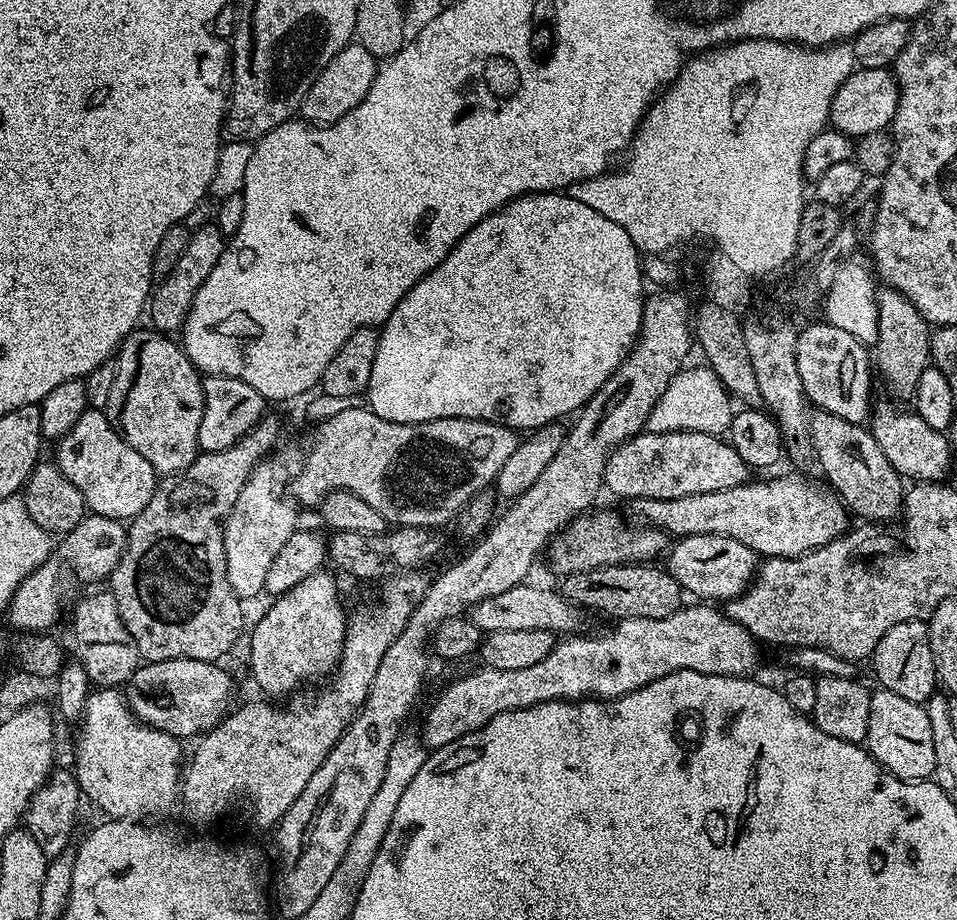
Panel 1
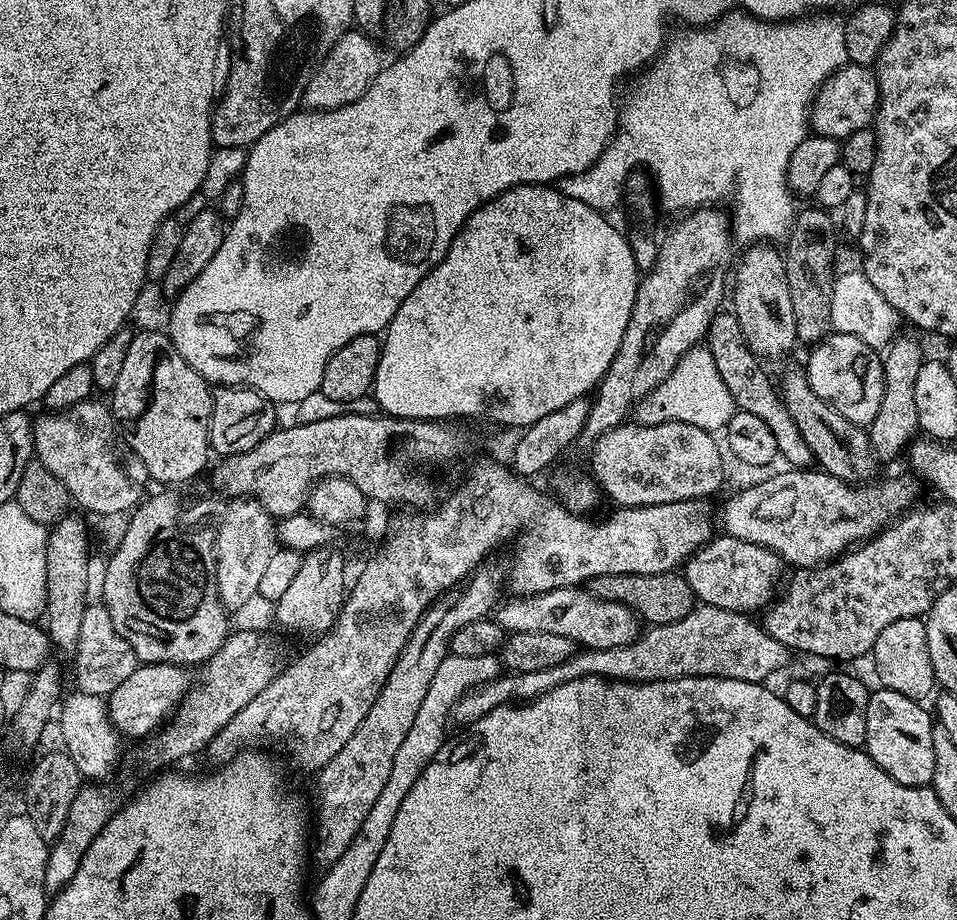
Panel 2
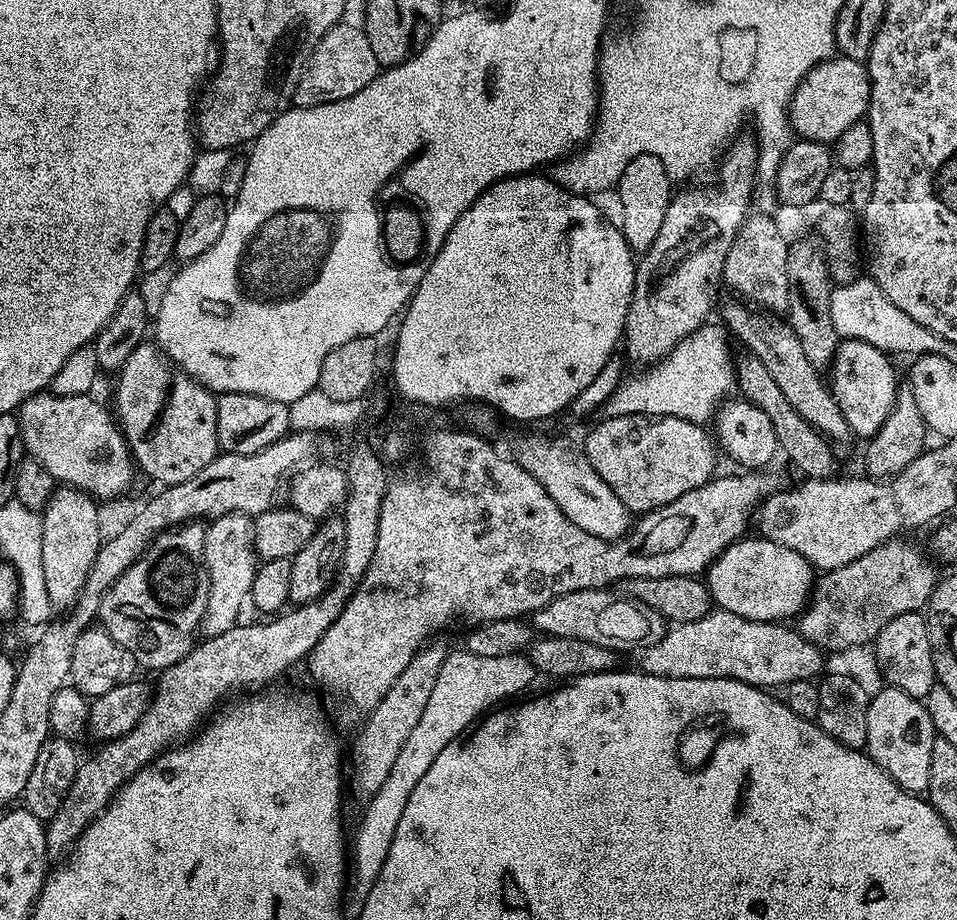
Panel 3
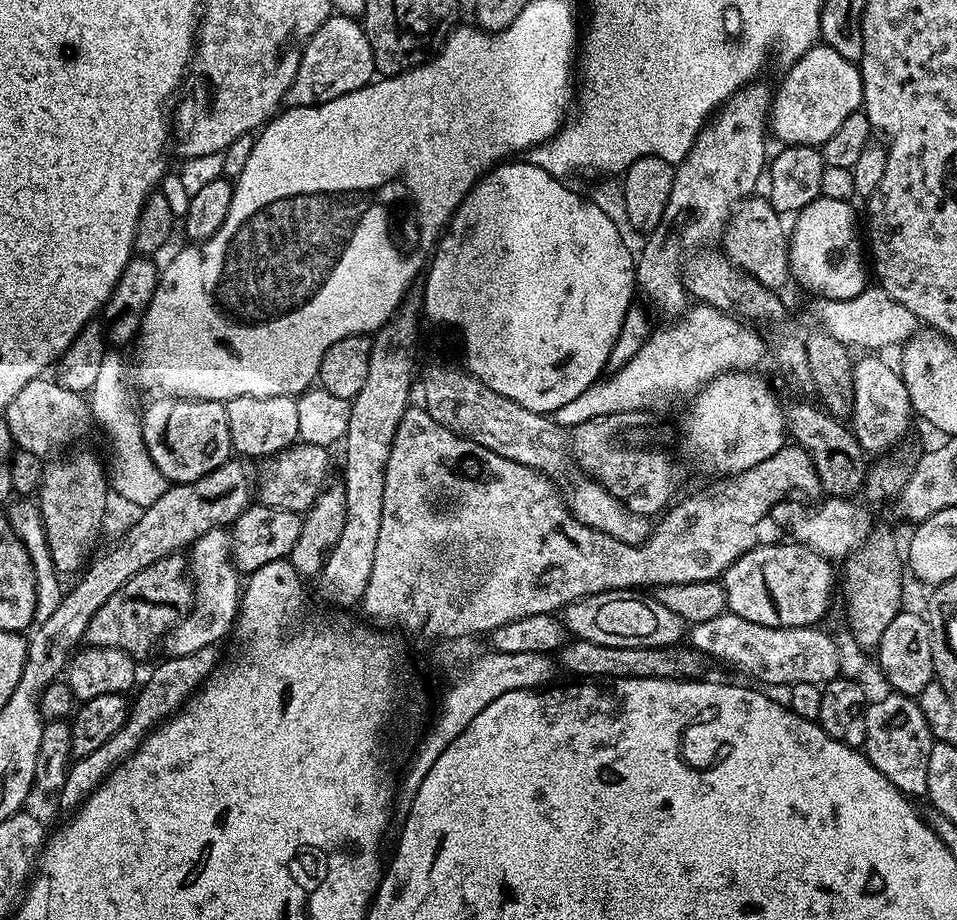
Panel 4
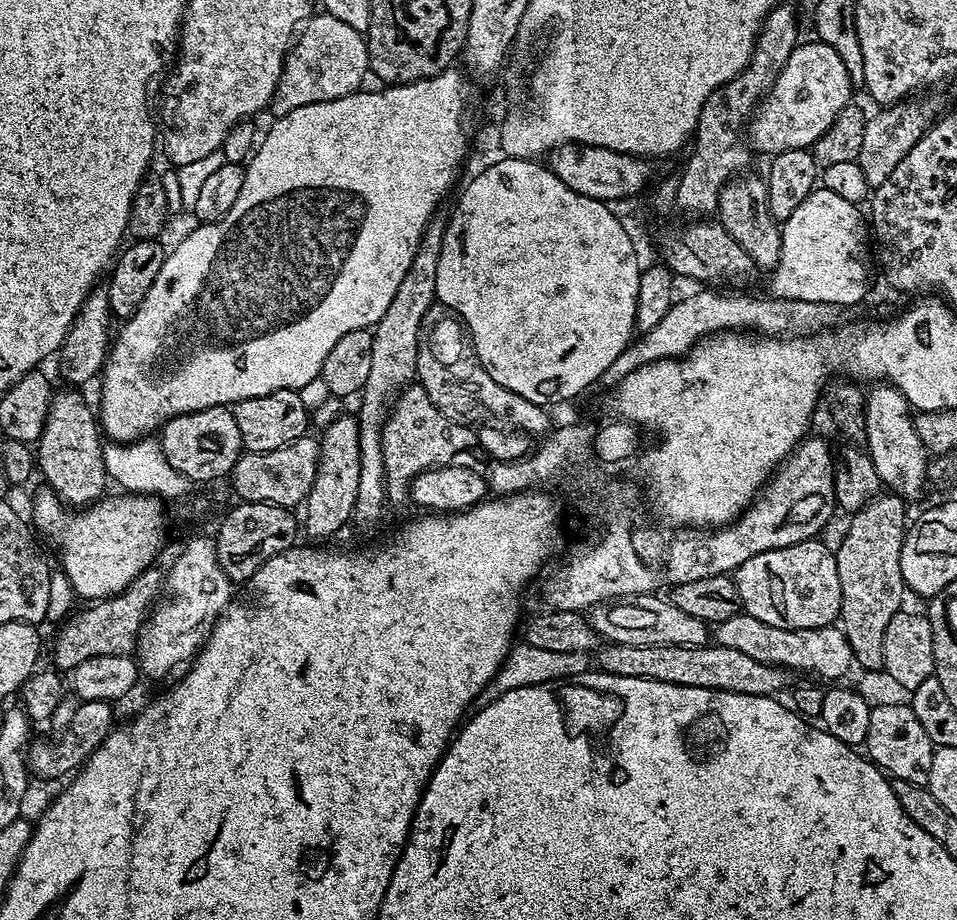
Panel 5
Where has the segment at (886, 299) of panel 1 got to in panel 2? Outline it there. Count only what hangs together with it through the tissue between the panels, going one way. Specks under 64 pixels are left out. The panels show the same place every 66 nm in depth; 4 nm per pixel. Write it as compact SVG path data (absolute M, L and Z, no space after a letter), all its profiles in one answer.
M897 335L882 356L884 362L884 394L882 406L866 431L877 461L892 460L903 453L920 432L918 402L914 402L914 385L918 383L918 370L922 370L926 353L912 336Z

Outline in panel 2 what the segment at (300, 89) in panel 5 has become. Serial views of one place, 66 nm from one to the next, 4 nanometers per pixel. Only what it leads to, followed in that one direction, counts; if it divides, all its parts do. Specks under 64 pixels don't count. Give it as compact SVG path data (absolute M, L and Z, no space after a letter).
M349 30L338 38L338 42L315 65L308 84L304 87L303 107L318 112L329 112L335 108L346 106L362 94L374 82L374 78L380 72L382 61L380 52L371 44L369 37L359 30Z

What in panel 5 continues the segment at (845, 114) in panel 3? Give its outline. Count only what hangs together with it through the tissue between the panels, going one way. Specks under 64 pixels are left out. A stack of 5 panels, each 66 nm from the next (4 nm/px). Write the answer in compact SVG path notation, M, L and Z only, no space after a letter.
M797 43L774 86L747 121L746 136L755 151L757 148L760 152L775 154L799 148L811 149L853 99L854 85L842 58L838 58L838 53L830 46L811 43Z

